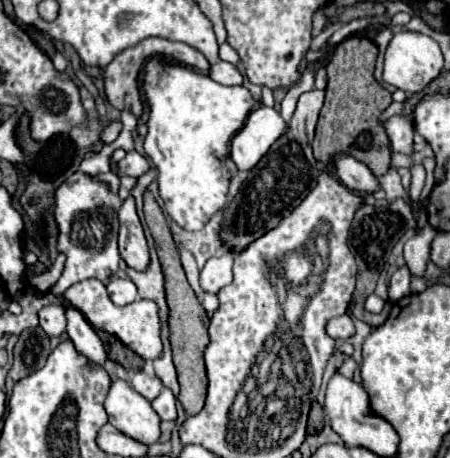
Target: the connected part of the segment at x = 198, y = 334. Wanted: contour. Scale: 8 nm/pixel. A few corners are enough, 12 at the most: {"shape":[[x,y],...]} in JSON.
{"shape":[[150,190],[144,218],[168,300],[170,348],[186,414],[206,400],[208,316],[190,288]]}

